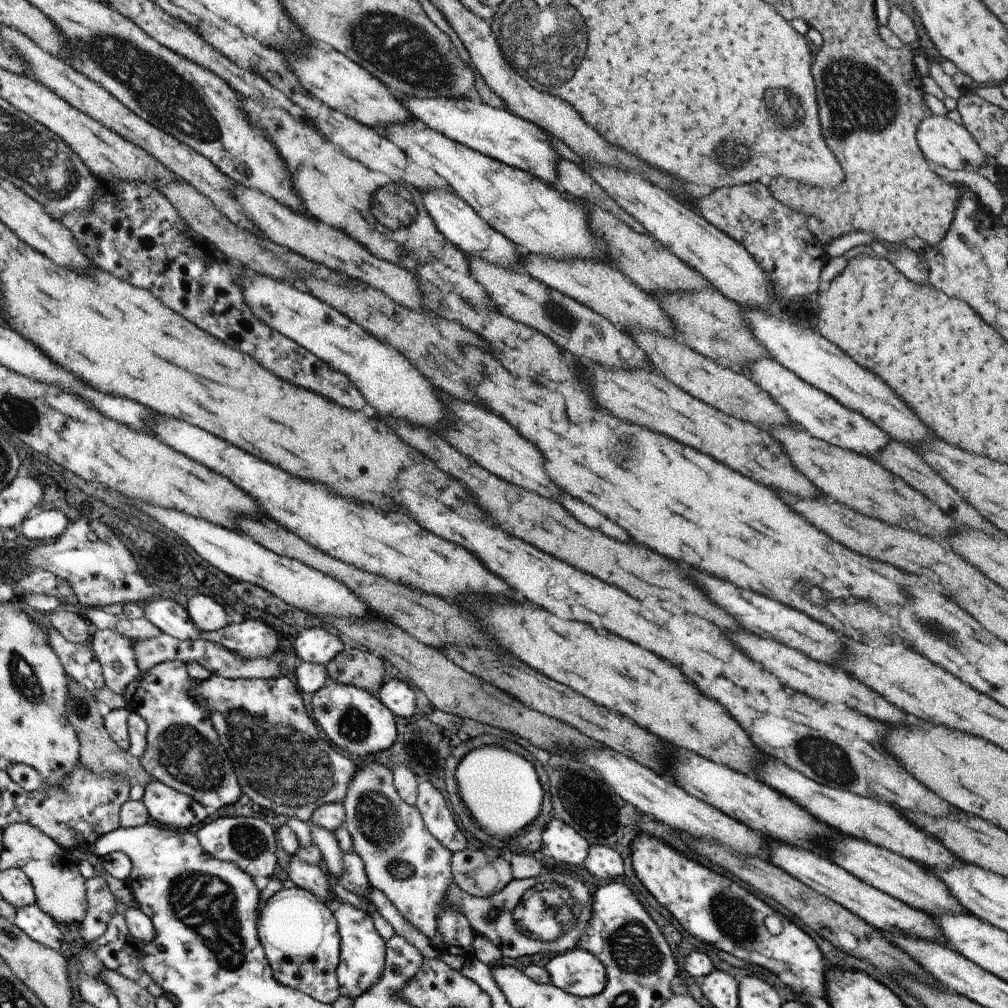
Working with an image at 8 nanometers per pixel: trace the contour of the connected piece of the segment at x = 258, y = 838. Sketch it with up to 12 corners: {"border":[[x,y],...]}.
{"border":[[258,817],[196,832],[207,854],[252,877],[276,873],[276,838]]}

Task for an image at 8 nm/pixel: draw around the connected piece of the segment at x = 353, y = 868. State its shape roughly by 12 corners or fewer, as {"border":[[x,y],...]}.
{"border":[[342,852],[344,874],[333,878],[366,902],[370,888],[362,859]]}

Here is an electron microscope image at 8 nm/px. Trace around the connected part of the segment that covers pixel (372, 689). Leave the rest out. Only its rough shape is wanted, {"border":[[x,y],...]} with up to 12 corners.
{"border":[[344,650],[327,665],[328,677],[376,695],[383,659]]}

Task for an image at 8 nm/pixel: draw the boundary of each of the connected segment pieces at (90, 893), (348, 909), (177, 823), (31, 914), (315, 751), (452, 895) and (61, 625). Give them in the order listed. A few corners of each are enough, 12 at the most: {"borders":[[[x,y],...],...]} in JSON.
{"borders":[[[107,878],[86,879],[89,911],[78,932],[91,943],[106,932],[118,898]],[[335,903],[338,990],[358,999],[384,972],[386,942],[372,917]],[[158,780],[144,787],[152,820],[198,826],[211,812]],[[37,903],[16,909],[14,923],[32,940],[60,950],[58,923]],[[211,674],[242,795],[308,822],[359,767],[320,738],[288,678]],[[547,870],[442,908],[508,958],[578,949],[593,894]],[[60,610],[46,617],[72,644],[89,645],[84,615]]]}

